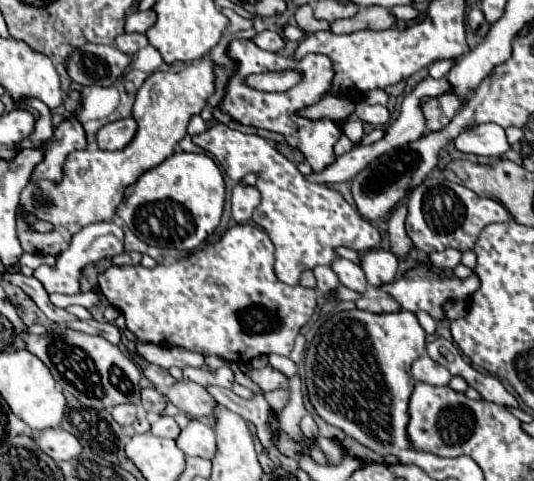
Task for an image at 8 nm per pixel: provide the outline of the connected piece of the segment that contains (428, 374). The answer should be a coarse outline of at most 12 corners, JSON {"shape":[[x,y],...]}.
{"shape":[[430,356],[412,364],[418,382],[446,386],[452,374]]}

